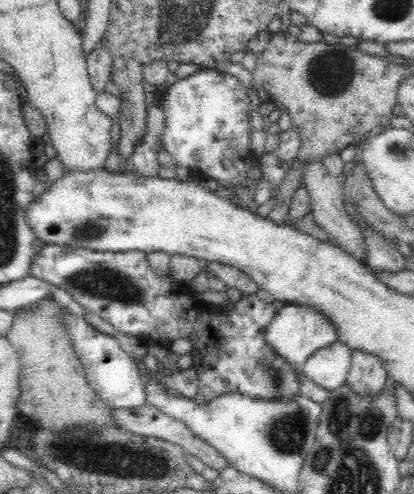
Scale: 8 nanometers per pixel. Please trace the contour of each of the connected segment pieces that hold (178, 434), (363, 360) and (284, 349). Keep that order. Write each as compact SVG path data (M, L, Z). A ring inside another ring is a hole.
M145 403L141 408L130 410L111 408L111 416L113 416L113 422L117 424L116 426L118 428L133 432L134 434L155 436L170 441L182 447L186 453L199 458L206 467L224 468L224 466L228 466L228 461L226 461L222 455L218 454L218 451L212 448L210 444L204 442L201 438L194 436L194 434L190 432L190 429L188 429L182 422L173 420L168 414L164 414L164 412L157 410L154 406L149 406Z
M358 349L351 350L350 370L346 382L362 396L376 394L386 384L387 368L374 354Z
M285 305L278 310L278 314L271 324L268 325L266 332L266 343L268 347L272 347L272 350L276 351L278 357L287 360L290 364L301 366L304 364L304 360L320 350L338 342L338 329L336 325L320 311L310 306L300 305Z

